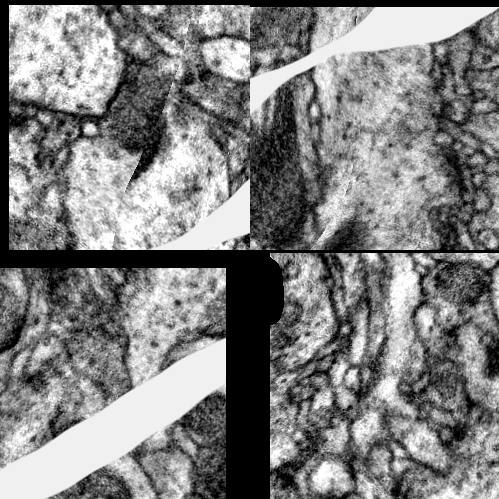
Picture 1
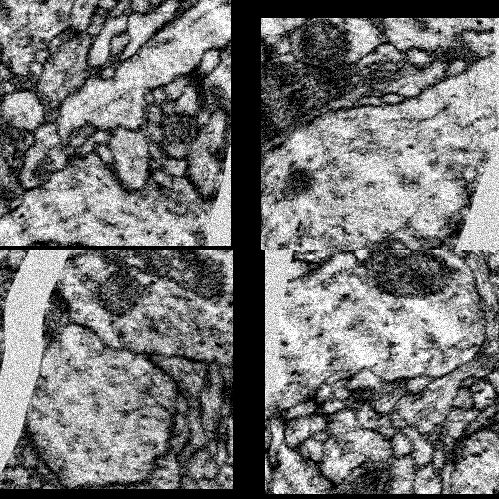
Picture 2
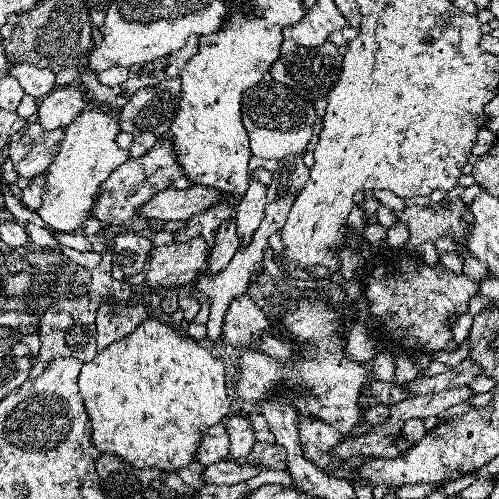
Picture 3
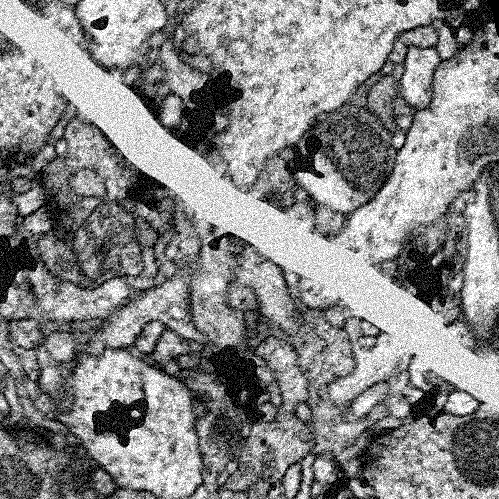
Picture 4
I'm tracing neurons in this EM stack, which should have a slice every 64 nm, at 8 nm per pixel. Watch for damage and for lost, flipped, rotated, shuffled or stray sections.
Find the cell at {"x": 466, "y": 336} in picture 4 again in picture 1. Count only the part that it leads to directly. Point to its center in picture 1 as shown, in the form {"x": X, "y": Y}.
{"x": 334, "y": 477}

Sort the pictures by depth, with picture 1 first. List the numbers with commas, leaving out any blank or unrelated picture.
1, 2, 3, 4

